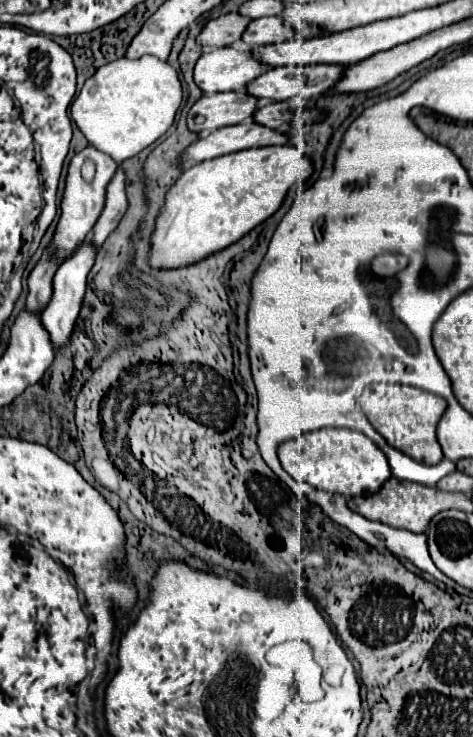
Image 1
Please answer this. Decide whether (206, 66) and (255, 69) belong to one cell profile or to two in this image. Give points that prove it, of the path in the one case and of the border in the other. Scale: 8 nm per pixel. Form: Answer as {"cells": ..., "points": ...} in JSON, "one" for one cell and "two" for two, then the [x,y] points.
{"cells":"one","points":[[211,74]]}

